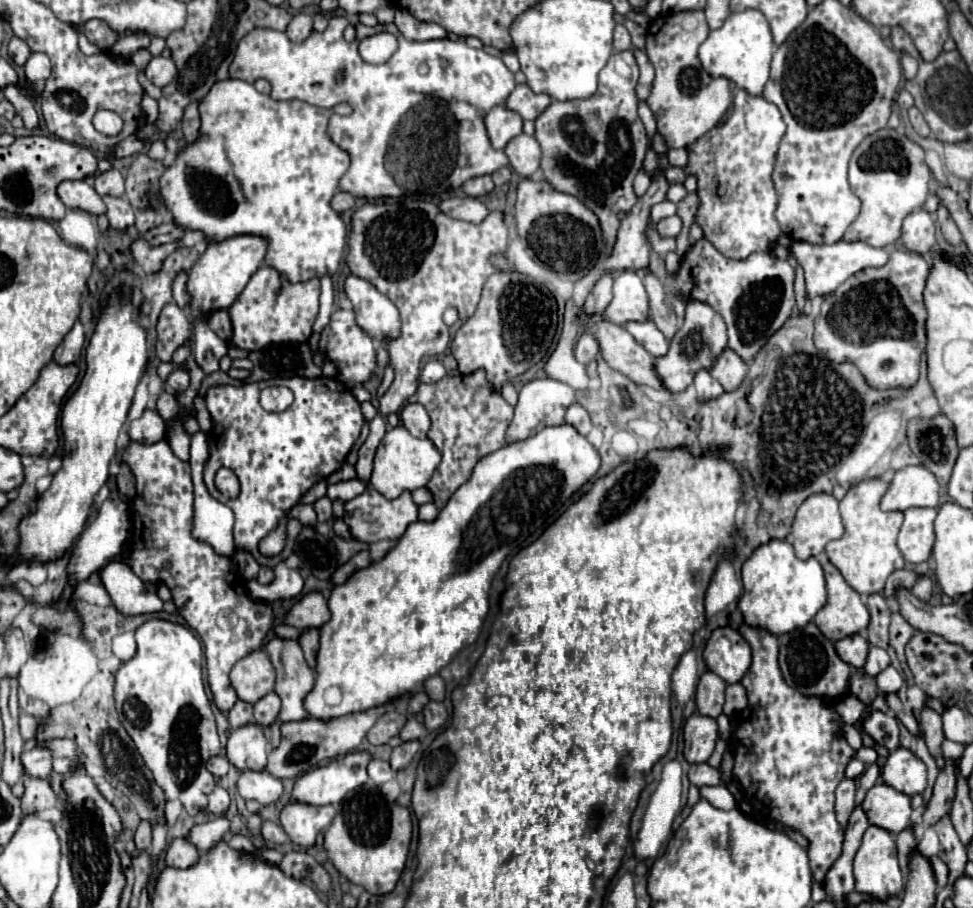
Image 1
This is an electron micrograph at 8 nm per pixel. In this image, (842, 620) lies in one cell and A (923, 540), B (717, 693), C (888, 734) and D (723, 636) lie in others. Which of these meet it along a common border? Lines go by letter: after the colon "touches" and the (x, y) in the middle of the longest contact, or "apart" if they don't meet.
A: apart
B: apart
C: apart
D: apart

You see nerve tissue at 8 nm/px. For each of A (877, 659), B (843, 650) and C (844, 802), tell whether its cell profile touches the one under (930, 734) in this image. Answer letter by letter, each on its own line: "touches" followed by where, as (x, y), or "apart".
A: apart
B: apart
C: apart

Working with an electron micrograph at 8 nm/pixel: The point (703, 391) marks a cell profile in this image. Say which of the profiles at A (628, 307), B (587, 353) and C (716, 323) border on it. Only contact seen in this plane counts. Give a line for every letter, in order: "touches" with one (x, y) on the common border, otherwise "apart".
A: apart
B: apart
C: touches (696, 373)

